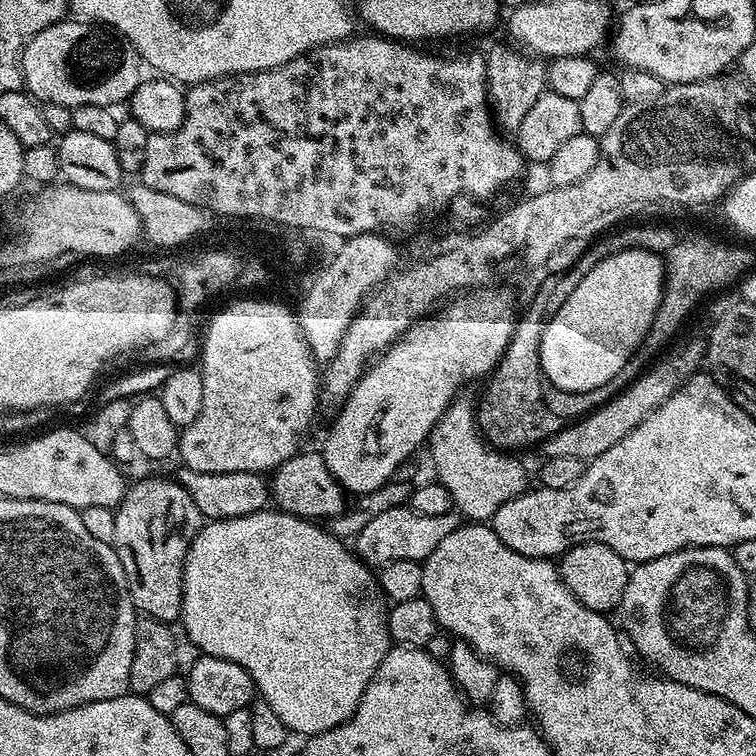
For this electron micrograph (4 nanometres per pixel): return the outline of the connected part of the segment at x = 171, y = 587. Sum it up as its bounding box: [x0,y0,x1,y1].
[112,476,206,622]

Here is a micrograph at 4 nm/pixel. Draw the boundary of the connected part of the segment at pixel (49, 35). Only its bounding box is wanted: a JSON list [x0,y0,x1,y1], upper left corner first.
[20,18,142,109]

